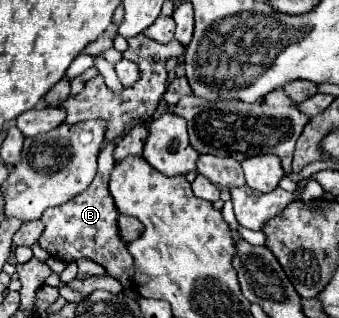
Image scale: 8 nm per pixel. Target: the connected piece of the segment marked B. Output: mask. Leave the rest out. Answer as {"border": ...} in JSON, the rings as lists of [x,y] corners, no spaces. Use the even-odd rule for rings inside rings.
{"border":[[[108,142],[102,152],[98,154],[98,172],[92,184],[80,192],[80,196],[74,196],[72,200],[64,202],[62,206],[48,208],[44,216],[40,218],[44,222],[44,232],[40,236],[42,248],[46,248],[52,256],[60,260],[80,260],[88,258],[98,264],[102,264],[108,274],[122,282],[124,288],[132,286],[132,272],[134,272],[134,260],[128,252],[128,242],[120,240],[120,232],[116,232],[116,204],[112,200],[112,194],[108,192],[108,174],[116,166],[114,162],[114,142]]]}

